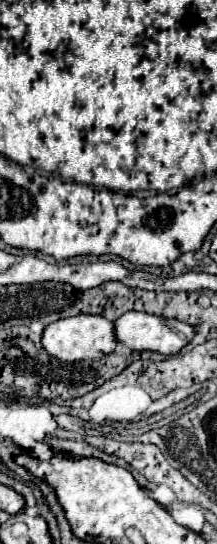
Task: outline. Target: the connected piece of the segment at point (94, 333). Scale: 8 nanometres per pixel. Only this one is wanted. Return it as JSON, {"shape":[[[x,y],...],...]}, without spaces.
{"shape":[[[79,314],[79,316],[57,320],[57,322],[49,324],[43,332],[41,344],[51,356],[55,356],[63,362],[79,362],[79,360],[91,360],[91,358],[99,360],[101,356],[113,352],[117,340],[115,340],[115,334],[113,334],[113,322],[109,322],[103,316]]]}

